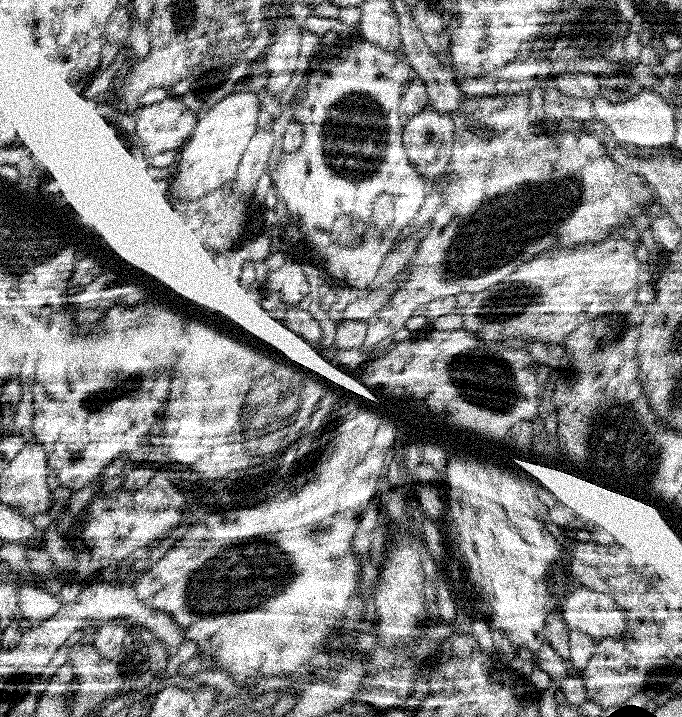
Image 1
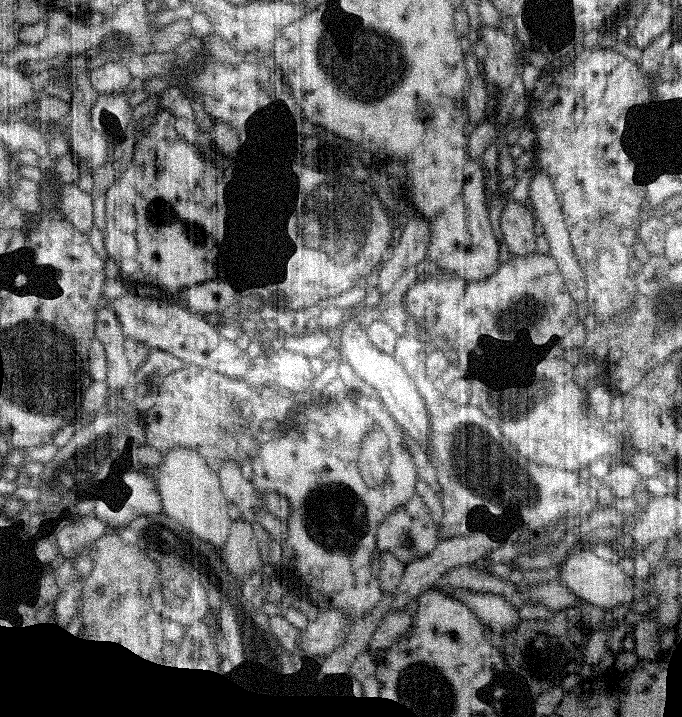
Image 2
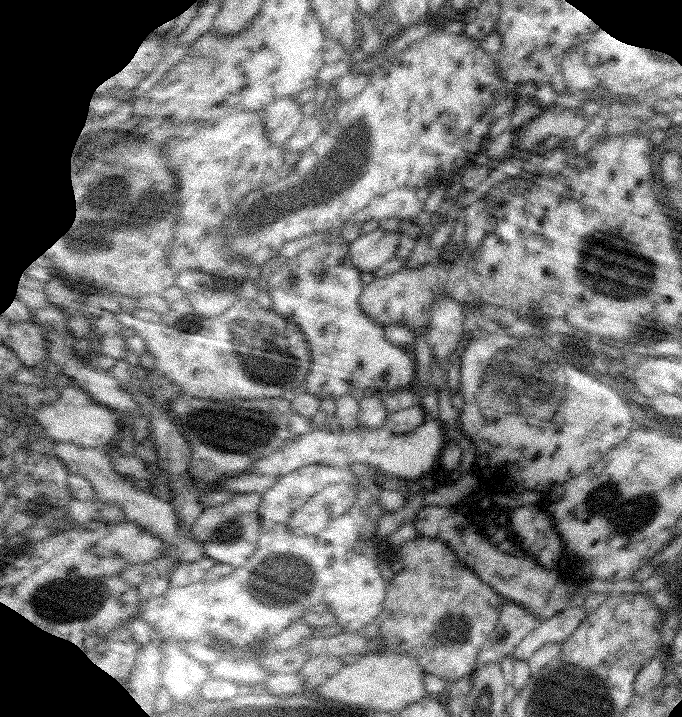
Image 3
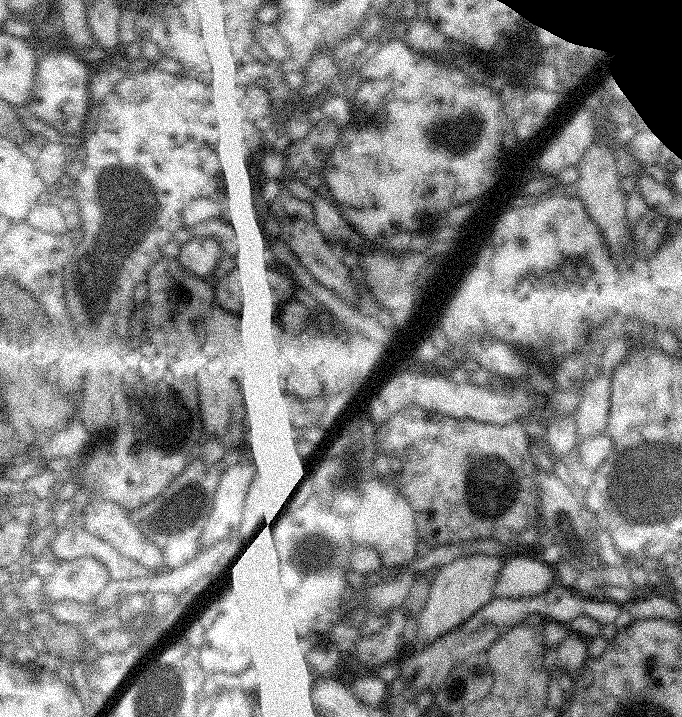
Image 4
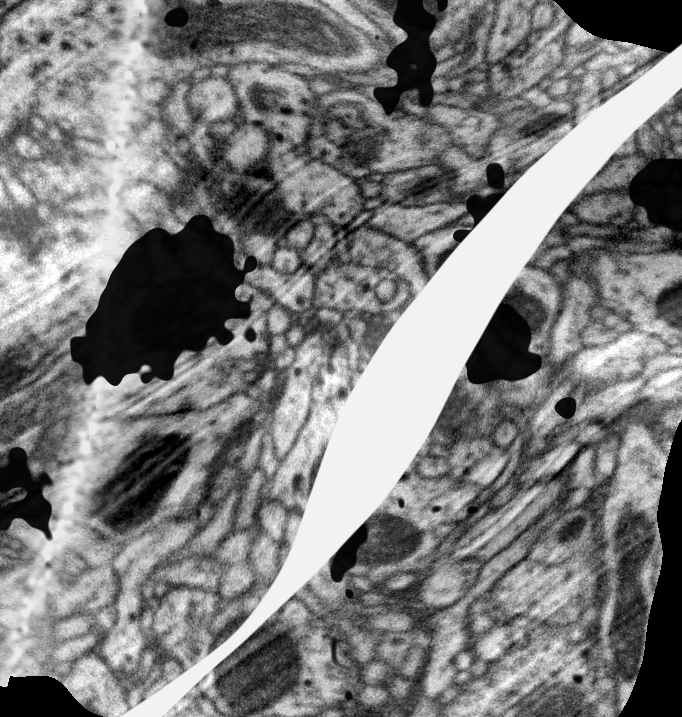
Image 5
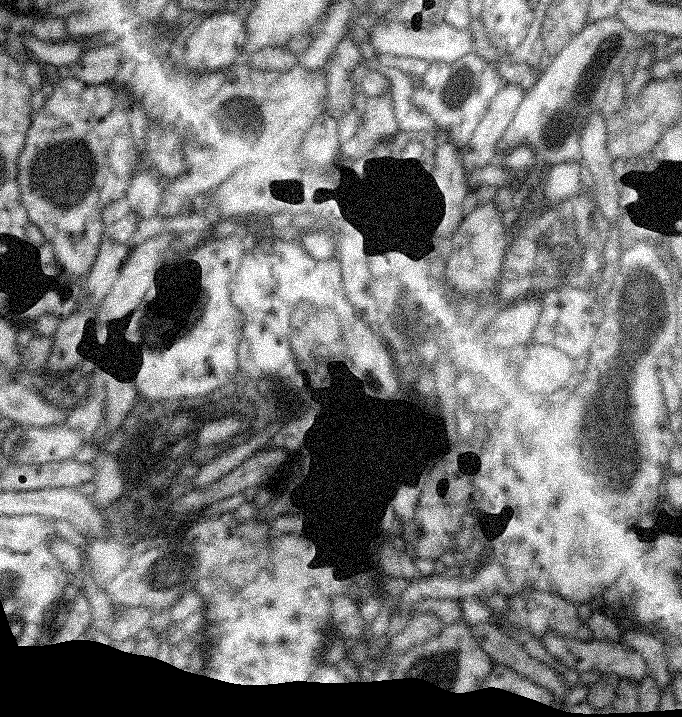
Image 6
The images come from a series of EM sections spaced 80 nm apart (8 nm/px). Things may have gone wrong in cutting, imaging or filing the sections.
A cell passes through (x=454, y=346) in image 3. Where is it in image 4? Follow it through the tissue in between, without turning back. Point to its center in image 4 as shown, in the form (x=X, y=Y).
(x=319, y=257)

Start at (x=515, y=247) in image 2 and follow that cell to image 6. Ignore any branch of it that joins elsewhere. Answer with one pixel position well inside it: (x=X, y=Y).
(x=545, y=369)

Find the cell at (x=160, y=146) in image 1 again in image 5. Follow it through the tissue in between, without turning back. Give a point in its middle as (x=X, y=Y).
(x=448, y=581)

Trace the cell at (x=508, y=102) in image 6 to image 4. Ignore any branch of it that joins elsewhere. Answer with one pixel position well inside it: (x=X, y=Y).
(x=230, y=498)

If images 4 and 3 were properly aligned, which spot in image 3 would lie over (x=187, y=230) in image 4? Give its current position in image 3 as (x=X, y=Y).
(x=372, y=217)

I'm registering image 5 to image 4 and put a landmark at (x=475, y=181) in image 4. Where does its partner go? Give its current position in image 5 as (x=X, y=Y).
(x=49, y=344)

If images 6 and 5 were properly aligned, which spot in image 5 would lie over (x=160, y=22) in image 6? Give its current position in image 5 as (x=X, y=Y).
(x=462, y=629)

